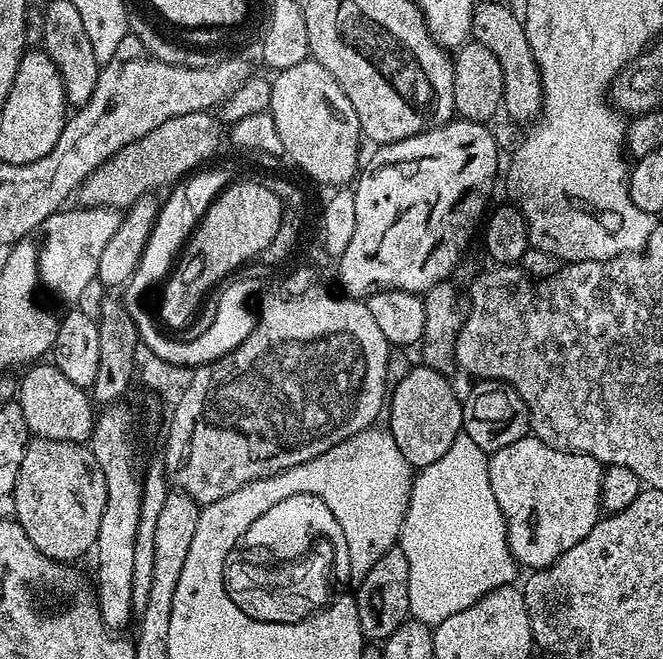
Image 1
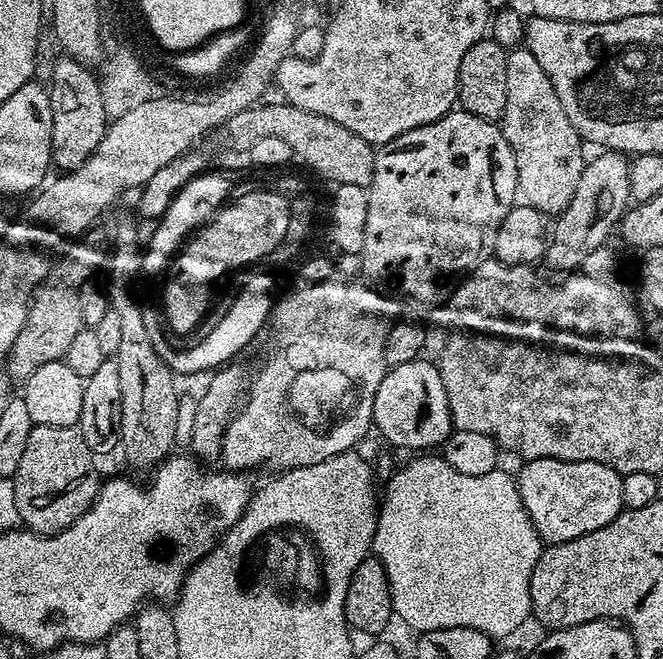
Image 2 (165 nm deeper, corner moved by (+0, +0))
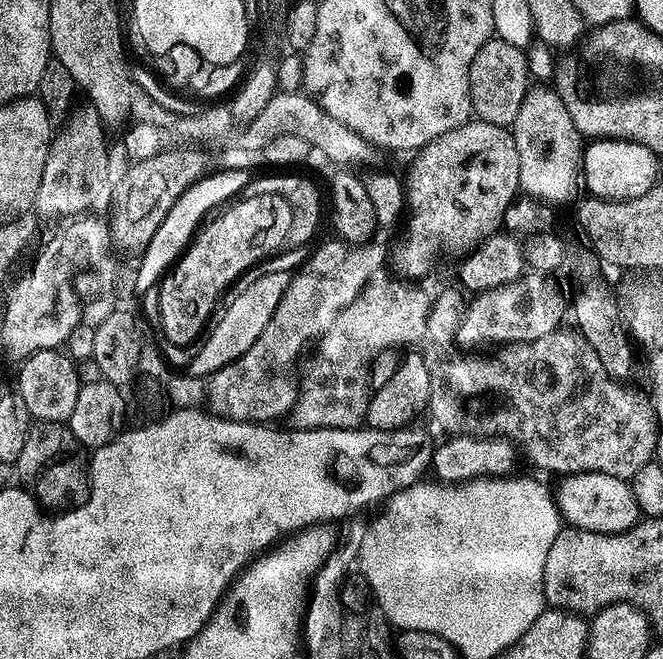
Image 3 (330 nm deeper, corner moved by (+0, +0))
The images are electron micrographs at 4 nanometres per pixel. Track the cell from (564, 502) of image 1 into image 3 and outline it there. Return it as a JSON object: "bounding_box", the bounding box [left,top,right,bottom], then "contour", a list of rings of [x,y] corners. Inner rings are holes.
{"bounding_box":[554,472,642,532],"contour":[[[573,472],[565,475],[560,485],[555,485],[554,495],[560,510],[560,519],[565,525],[590,530],[591,532],[625,532],[641,519],[642,513],[632,493],[631,483],[617,476],[601,472]]]}

